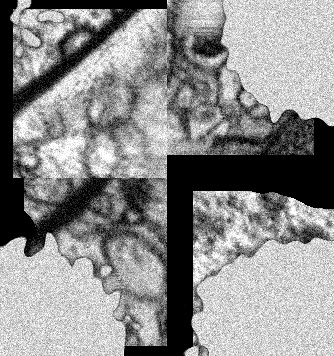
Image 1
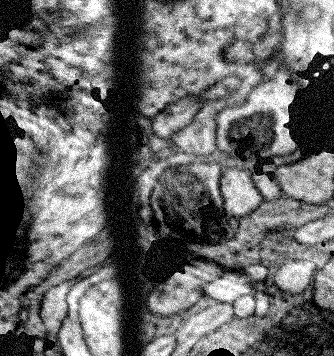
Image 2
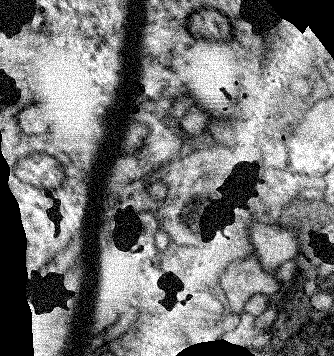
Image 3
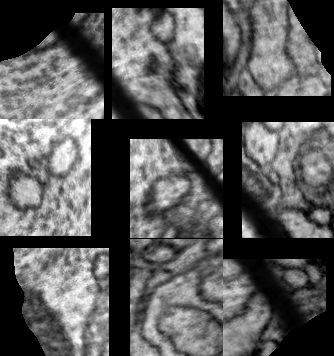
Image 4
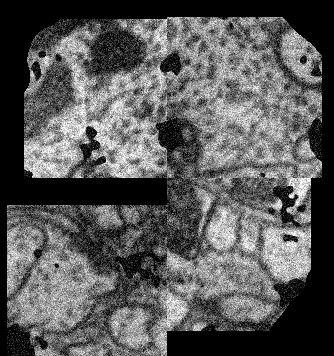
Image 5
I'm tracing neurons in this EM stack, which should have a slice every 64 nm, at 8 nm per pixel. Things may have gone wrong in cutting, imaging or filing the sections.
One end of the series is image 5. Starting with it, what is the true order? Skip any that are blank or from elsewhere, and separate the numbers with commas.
5, 2, 4, 3, 1

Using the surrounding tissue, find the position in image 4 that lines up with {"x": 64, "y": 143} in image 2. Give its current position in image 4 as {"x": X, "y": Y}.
{"x": 39, "y": 226}

